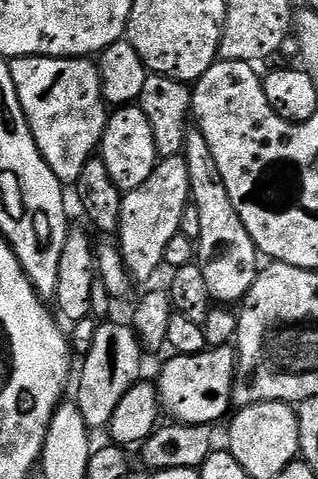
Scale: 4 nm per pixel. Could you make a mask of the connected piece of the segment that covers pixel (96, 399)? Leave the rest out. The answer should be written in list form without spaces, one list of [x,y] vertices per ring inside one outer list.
[[[110,321],[99,323],[96,327],[91,348],[83,357],[84,364],[74,396],[74,402],[82,412],[83,421],[94,432],[107,429],[123,395],[141,379],[144,349],[136,331],[127,323],[124,325]]]

